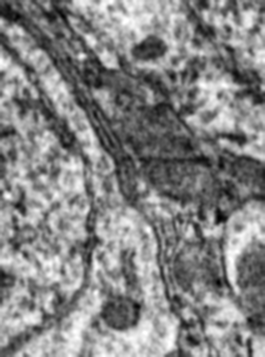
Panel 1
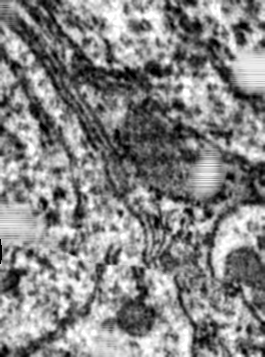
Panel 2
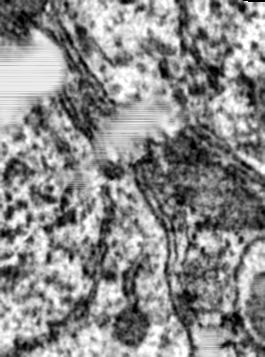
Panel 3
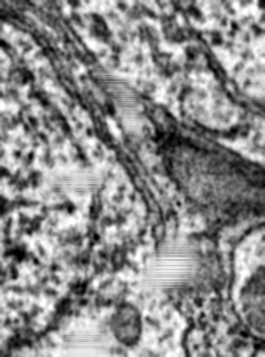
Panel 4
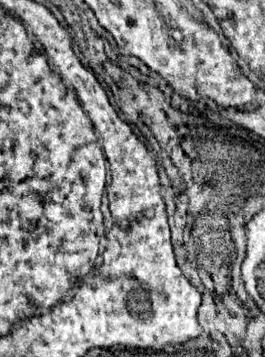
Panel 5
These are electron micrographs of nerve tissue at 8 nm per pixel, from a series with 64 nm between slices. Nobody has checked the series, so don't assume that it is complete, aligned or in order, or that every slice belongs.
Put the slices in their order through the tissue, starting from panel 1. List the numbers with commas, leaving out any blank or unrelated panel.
1, 2, 3, 4, 5

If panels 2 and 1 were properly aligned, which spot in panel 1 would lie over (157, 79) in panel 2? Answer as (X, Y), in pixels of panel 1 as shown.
(170, 83)

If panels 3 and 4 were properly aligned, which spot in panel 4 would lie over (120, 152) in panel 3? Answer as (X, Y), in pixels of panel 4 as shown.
(121, 126)

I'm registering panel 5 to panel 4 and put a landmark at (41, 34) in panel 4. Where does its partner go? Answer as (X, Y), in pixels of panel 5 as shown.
(56, 7)

